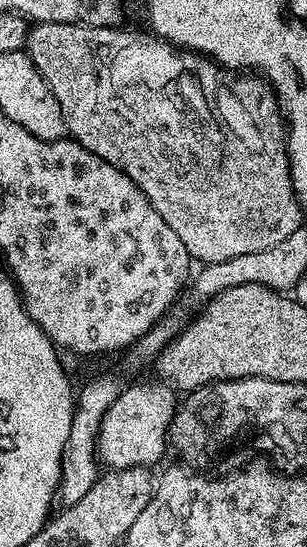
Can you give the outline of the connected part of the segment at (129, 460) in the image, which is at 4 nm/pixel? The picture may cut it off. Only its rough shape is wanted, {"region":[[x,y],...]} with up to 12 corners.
{"region":[[171,385],[121,388],[96,440],[101,466],[152,467],[178,397]]}

